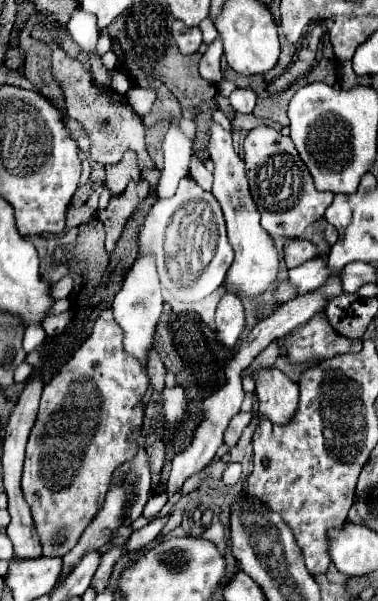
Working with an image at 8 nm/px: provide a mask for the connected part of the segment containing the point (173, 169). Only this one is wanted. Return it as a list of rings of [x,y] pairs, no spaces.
[[[170,121],[168,133],[162,143],[164,151],[164,167],[160,169],[160,179],[154,187],[154,195],[158,199],[172,197],[176,193],[178,181],[190,171],[190,155],[192,155],[192,139],[188,139],[180,125]]]

